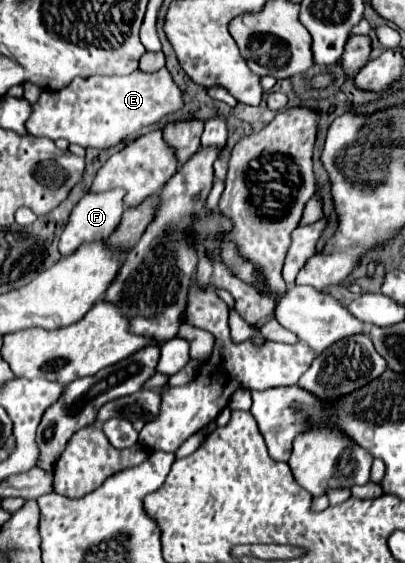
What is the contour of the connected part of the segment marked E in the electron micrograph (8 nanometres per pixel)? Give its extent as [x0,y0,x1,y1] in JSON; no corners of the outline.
[26,68,184,148]

